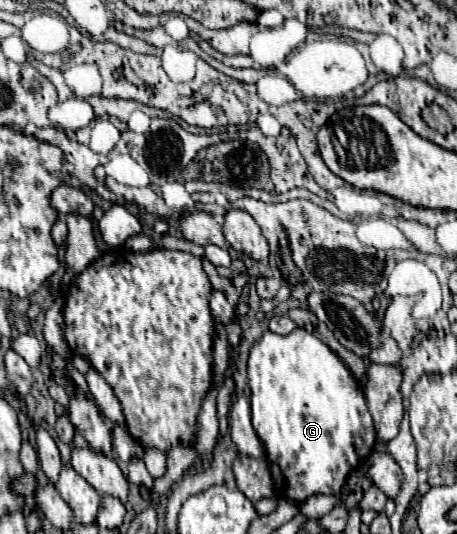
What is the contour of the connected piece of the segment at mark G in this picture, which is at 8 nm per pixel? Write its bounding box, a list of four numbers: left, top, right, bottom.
[248,328,376,506]

